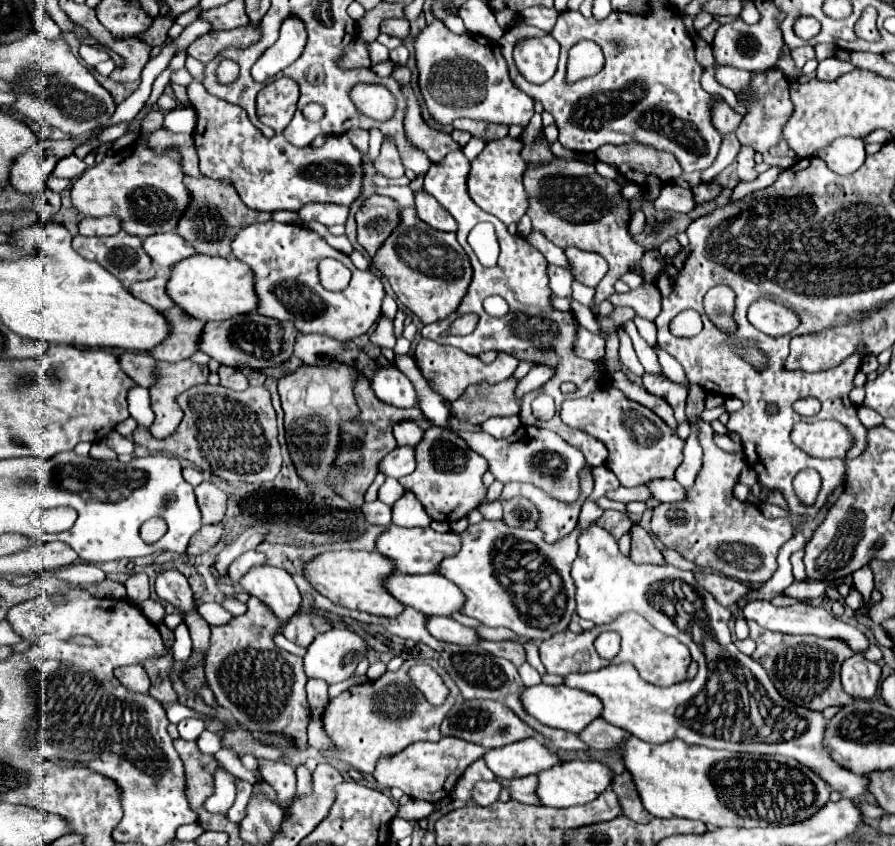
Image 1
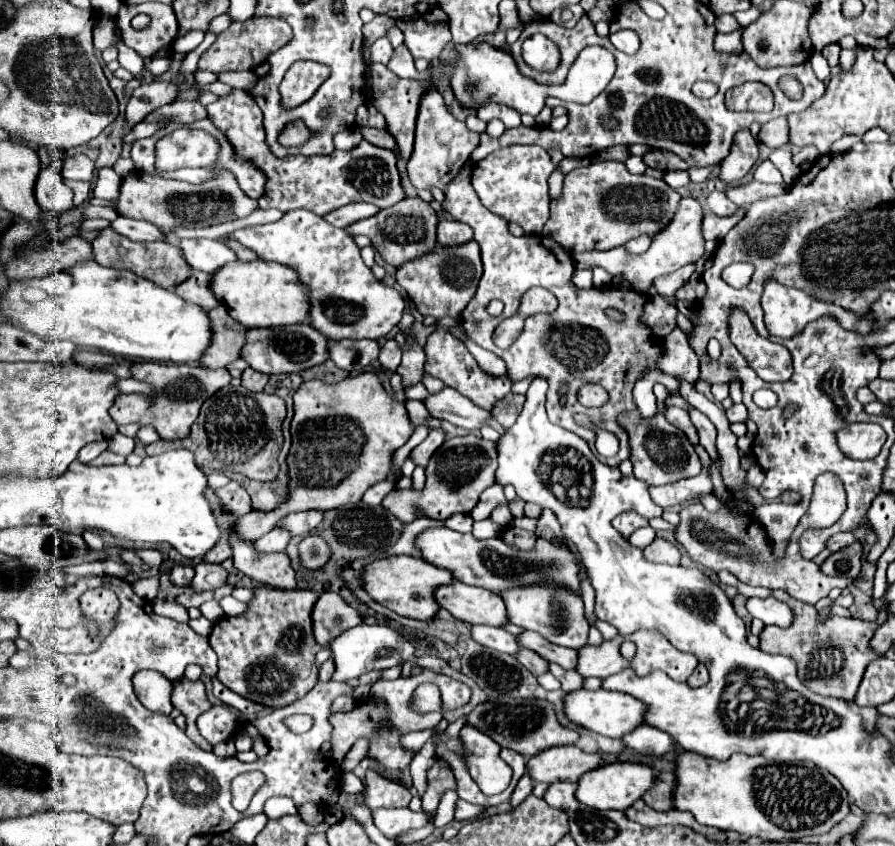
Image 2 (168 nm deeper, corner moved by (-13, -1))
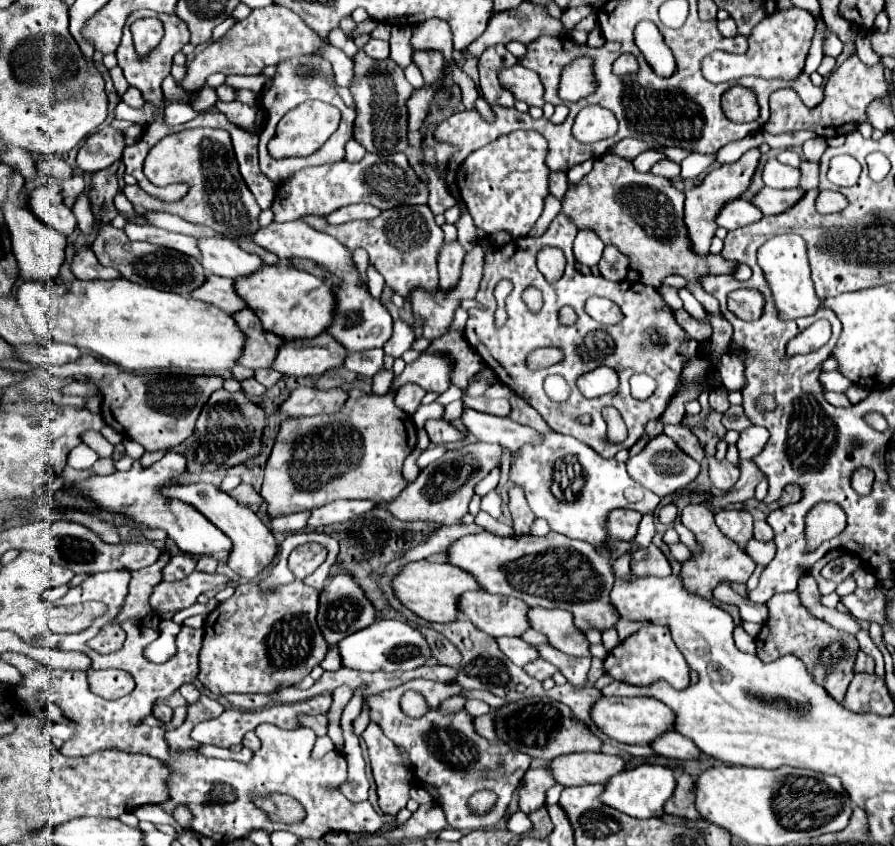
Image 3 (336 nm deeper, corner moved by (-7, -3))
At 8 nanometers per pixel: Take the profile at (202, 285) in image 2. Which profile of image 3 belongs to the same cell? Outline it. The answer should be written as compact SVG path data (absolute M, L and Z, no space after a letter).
M209 275L207 281L191 293L191 297L205 301L205 303L211 303L211 305L217 305L219 309L223 309L227 313L235 313L235 311L245 309L247 303L243 303L243 299L237 295L233 285L235 285L233 279Z

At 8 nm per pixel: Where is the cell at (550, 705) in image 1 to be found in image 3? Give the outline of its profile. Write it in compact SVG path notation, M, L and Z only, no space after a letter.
M601 697L591 709L591 719L609 737L631 745L653 743L659 735L675 729L675 713L655 697Z

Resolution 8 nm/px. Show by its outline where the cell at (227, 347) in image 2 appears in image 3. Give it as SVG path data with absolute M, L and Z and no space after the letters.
M243 309L233 317L239 323L241 331L247 335L247 345L241 357L241 365L249 369L271 369L271 363L275 361L279 347L285 345L285 339L265 331L259 323L259 317L253 315L251 309Z

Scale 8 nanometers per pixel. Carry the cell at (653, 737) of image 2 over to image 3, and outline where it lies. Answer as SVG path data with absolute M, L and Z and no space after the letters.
M677 731L665 733L661 739L655 739L655 743L651 743L651 747L665 757L671 759L697 759L699 755L703 755L695 743L691 743L691 739L687 739L685 735L679 735Z

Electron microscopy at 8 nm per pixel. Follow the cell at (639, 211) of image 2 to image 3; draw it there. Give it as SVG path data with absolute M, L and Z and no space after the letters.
M607 153L593 163L591 173L587 173L577 185L569 185L563 213L567 213L579 229L593 229L605 245L615 245L623 255L627 255L629 267L635 267L641 273L645 285L659 289L663 279L669 275L685 277L689 291L711 313L711 361L717 363L731 345L733 327L721 317L719 303L707 295L695 279L707 273L733 273L737 263L727 261L721 255L695 255L695 251L691 251L687 227L683 223L683 201L685 195L677 191L671 181L655 177L653 173L639 173L629 159Z

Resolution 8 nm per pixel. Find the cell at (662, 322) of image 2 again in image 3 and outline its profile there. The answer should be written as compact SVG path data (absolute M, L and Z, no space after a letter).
M685 309L677 311L677 323L681 323L681 327L687 331L689 337L697 339L697 341L709 341L711 339L711 323L709 323L709 317L705 319L695 319L691 317Z

